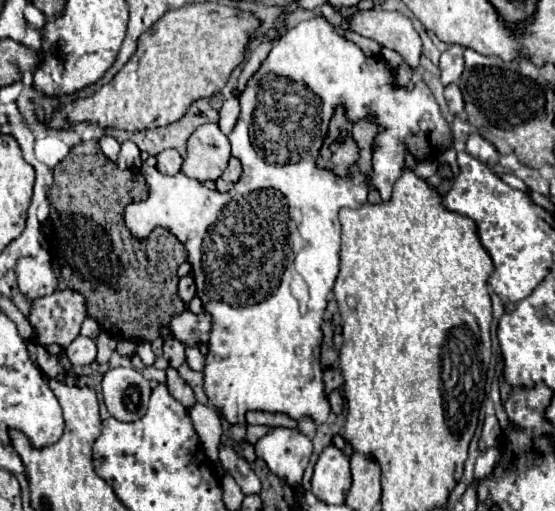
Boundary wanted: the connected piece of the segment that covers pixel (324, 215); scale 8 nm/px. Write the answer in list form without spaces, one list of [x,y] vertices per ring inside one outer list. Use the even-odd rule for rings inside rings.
[[[314,16],[312,20],[304,20],[300,22],[298,26],[290,28],[284,36],[280,36],[280,40],[274,44],[274,48],[270,50],[268,58],[262,62],[260,70],[250,78],[246,90],[242,92],[240,96],[240,118],[234,126],[234,130],[230,132],[230,144],[232,144],[232,156],[236,158],[242,158],[242,176],[240,176],[240,192],[226,192],[226,194],[220,194],[220,192],[210,192],[208,188],[204,188],[198,180],[194,178],[188,178],[184,174],[176,174],[176,176],[164,176],[158,168],[142,168],[144,172],[144,178],[146,178],[146,184],[150,188],[150,194],[146,200],[138,200],[138,202],[130,202],[126,208],[124,208],[124,222],[128,226],[128,230],[132,232],[134,240],[144,240],[150,236],[150,232],[156,228],[156,226],[164,226],[168,228],[188,250],[188,262],[194,266],[194,278],[196,278],[196,294],[200,296],[202,300],[202,306],[206,312],[212,314],[212,330],[210,330],[210,342],[208,342],[208,354],[206,354],[206,368],[204,368],[204,390],[208,394],[208,400],[214,408],[218,408],[222,412],[222,416],[228,420],[228,416],[232,416],[232,424],[244,424],[244,414],[248,410],[262,410],[262,412],[280,412],[280,414],[286,414],[295,420],[302,418],[302,416],[312,416],[316,420],[316,424],[320,424],[320,416],[328,416],[330,414],[330,404],[328,404],[328,398],[326,398],[326,392],[324,392],[324,382],[322,382],[322,364],[320,364],[320,344],[322,344],[322,330],[320,330],[320,324],[322,324],[322,316],[324,316],[324,310],[326,310],[326,304],[328,304],[328,294],[332,292],[334,288],[334,280],[338,276],[338,262],[340,262],[340,222],[338,222],[338,210],[340,208],[360,208],[362,204],[366,204],[366,198],[368,198],[368,192],[370,192],[370,180],[364,178],[364,174],[360,172],[358,166],[352,166],[350,168],[350,174],[346,178],[340,178],[336,176],[332,170],[324,170],[324,168],[318,168],[316,166],[316,158],[320,154],[320,148],[322,148],[322,142],[328,134],[328,124],[330,124],[330,118],[332,114],[336,112],[336,108],[342,106],[344,108],[344,114],[348,118],[348,122],[358,122],[362,118],[368,118],[372,116],[374,122],[382,128],[376,138],[374,138],[374,144],[372,144],[372,186],[380,192],[382,200],[388,202],[390,196],[392,196],[392,186],[394,182],[400,178],[400,174],[408,168],[406,166],[406,152],[410,152],[416,160],[436,160],[436,156],[440,156],[440,152],[444,152],[446,148],[452,146],[452,130],[450,126],[446,124],[446,120],[442,118],[440,114],[440,108],[430,92],[430,88],[418,80],[414,84],[412,90],[404,88],[404,86],[398,86],[396,82],[396,72],[392,68],[388,68],[388,64],[384,64],[382,58],[374,58],[374,56],[366,56],[354,42],[346,40],[344,36],[340,36],[336,32],[336,28],[322,16]],[[292,272],[298,272],[304,282],[308,284],[308,302],[302,304],[292,288],[290,288],[290,282],[292,282]]]

